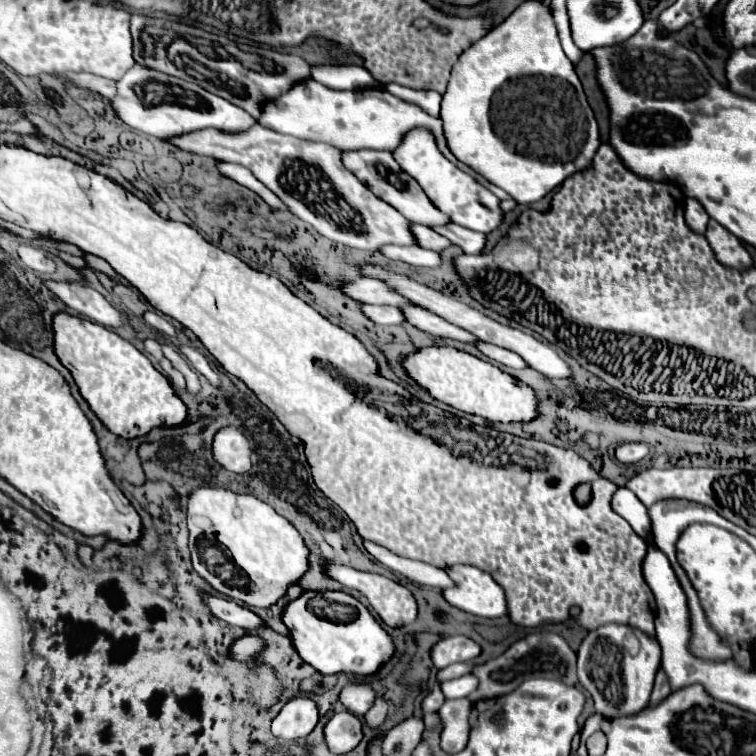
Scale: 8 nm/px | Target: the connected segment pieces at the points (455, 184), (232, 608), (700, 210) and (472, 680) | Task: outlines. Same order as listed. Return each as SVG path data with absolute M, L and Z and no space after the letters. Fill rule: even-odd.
M418 127L408 133L404 133L400 145L392 151L396 163L404 167L404 171L418 181L418 185L424 189L428 199L440 209L444 215L450 217L452 223L458 223L462 227L468 227L472 231L482 231L480 225L484 225L484 233L494 231L502 221L500 211L500 199L490 193L484 185L480 185L474 177L460 171L456 165L452 165L438 149L434 133L430 129Z
M200 593L202 595L202 601L204 605L210 609L210 613L230 625L238 625L242 629L254 629L254 627L262 627L262 619L252 613L248 607L232 601L232 599L226 599L226 597L218 597L218 595L212 595L212 593Z
M688 199L688 201L686 201L686 211L684 211L684 215L686 215L686 225L688 225L694 233L698 233L698 235L704 235L704 233L706 233L706 227L708 227L710 217L708 217L708 213L704 211L704 207L700 207L696 201Z
M464 675L442 685L442 693L446 699L462 699L472 695L476 689L478 689L478 679L474 675Z

